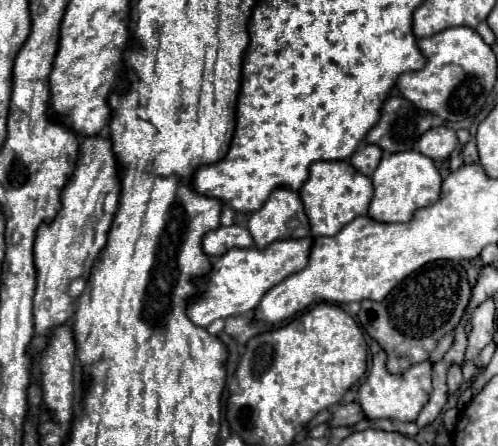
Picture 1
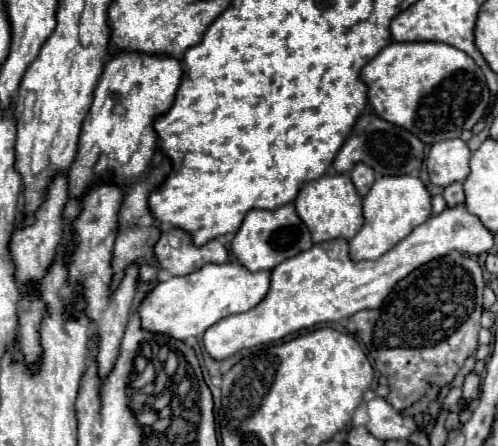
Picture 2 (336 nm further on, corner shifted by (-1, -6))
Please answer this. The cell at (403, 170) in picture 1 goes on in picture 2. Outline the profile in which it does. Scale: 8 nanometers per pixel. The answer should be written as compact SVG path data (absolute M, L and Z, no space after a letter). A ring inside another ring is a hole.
M381 176L371 186L369 194L363 198L365 224L353 240L349 240L349 258L375 260L389 252L397 242L411 234L413 228L423 224L431 214L431 196L423 182L413 176Z

